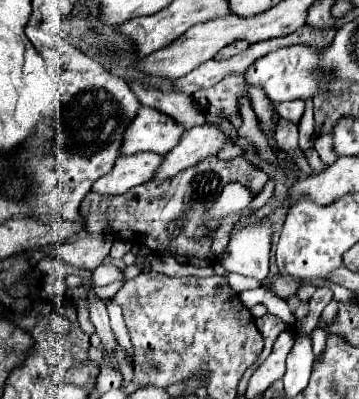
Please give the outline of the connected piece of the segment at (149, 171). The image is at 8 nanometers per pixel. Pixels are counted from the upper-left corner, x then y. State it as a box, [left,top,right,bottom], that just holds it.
[93,154,161,194]

